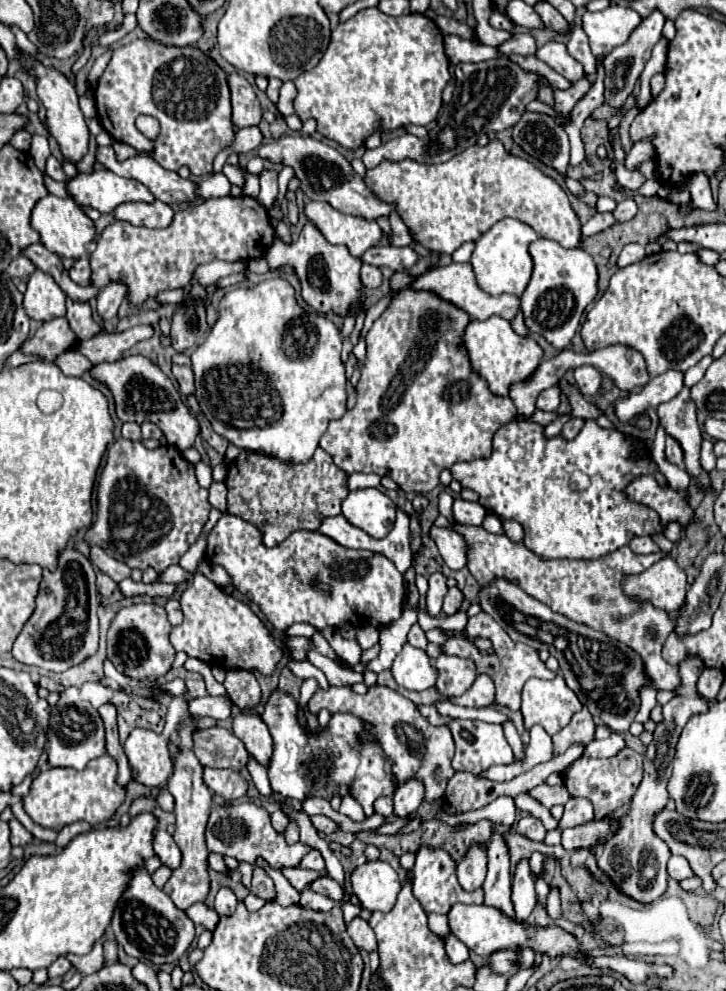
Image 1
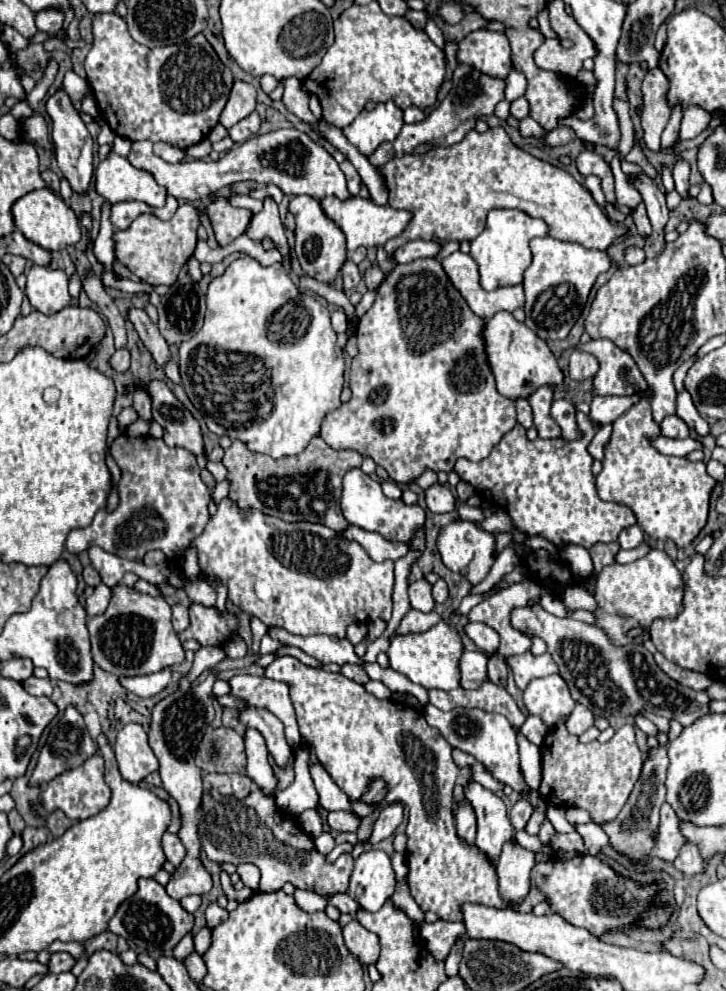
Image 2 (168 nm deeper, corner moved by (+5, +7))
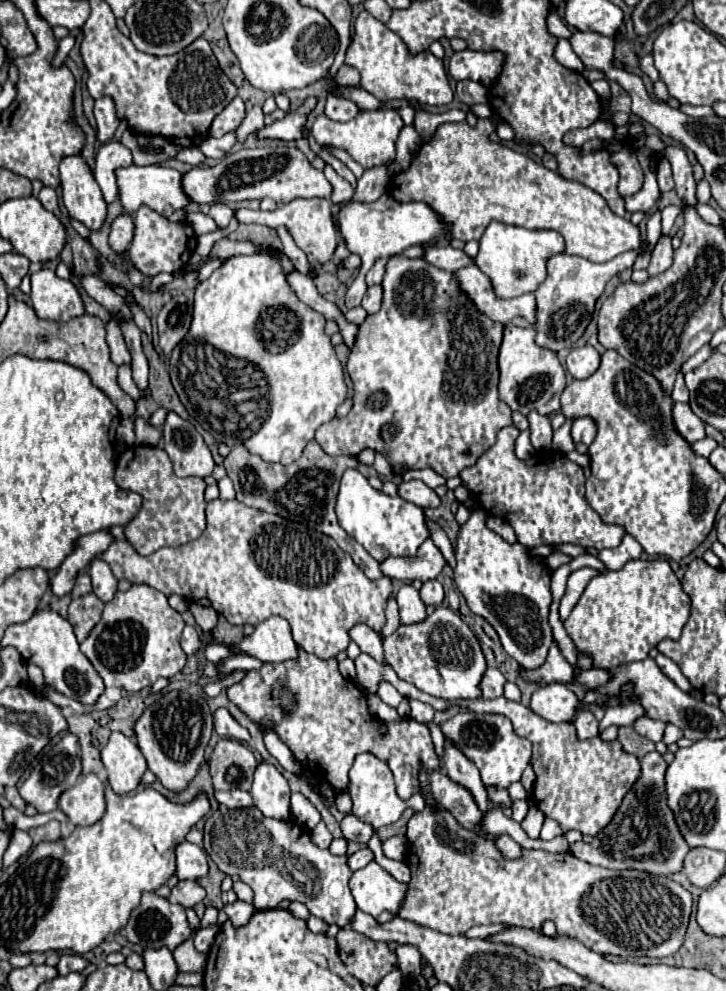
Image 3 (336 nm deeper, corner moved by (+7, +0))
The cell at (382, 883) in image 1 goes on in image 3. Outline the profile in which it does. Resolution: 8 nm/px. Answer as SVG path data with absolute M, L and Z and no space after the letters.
M370 861L366 867L352 873L350 891L360 911L378 917L382 911L398 913L406 895L406 885L396 881L376 861Z

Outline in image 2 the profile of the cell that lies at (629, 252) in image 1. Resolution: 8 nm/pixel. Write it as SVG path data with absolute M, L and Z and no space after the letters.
M632 246L632 248L626 250L626 264L628 264L628 266L638 266L638 264L644 262L644 258L646 258L646 256L644 256L644 250L642 250L642 248L634 248L634 246Z

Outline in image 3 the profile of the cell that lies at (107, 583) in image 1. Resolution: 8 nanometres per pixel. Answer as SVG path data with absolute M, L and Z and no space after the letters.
M82 571L78 577L76 577L76 583L74 583L74 589L72 589L72 595L74 597L82 597L82 595L88 595L92 591L92 583L90 583L90 575L86 571Z

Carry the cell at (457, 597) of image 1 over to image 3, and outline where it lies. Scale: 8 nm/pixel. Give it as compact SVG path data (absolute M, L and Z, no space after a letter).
M436 579L426 581L426 583L422 585L422 589L420 589L420 595L422 595L422 601L424 601L426 605L438 607L438 605L442 605L442 601L444 601L444 589L442 589L442 585L440 585Z

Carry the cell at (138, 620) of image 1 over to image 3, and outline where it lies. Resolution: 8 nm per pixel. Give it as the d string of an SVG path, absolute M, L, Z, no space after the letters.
M132 585L128 591L118 591L110 603L106 603L102 619L94 625L90 635L80 643L80 651L90 659L96 673L102 677L106 687L118 687L128 693L150 687L158 677L174 677L186 665L186 653L180 647L180 633L184 621L178 611L168 605L164 593L148 585Z

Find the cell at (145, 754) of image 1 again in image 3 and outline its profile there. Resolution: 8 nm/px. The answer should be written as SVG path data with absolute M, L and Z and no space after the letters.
M122 733L110 735L110 741L102 751L102 761L108 771L108 783L118 795L134 791L148 769L140 747Z

